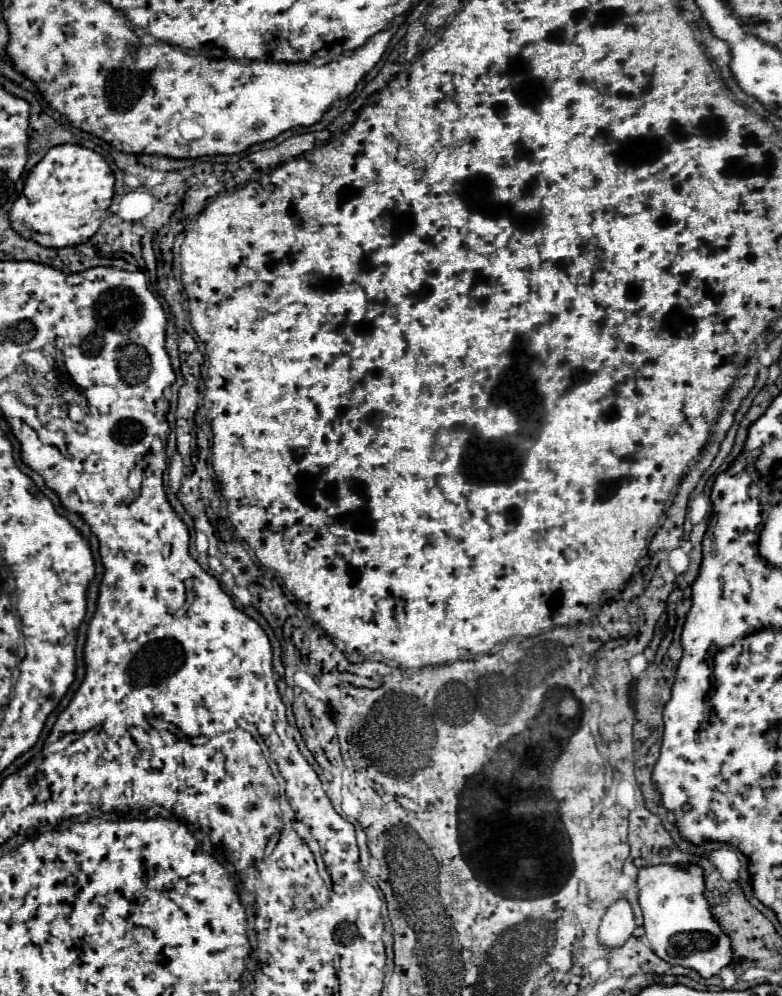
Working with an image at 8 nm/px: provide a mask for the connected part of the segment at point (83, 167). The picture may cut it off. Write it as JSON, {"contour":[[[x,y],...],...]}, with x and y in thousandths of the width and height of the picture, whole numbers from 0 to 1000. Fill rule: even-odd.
{"contour":[[[101,145],[68,147],[55,157],[55,161],[47,163],[42,167],[42,171],[37,173],[37,177],[32,181],[32,193],[27,193],[27,197],[17,205],[17,211],[12,213],[14,229],[24,237],[42,241],[58,249],[86,249],[86,247],[109,245],[127,231],[127,227],[134,219],[134,213],[142,207],[145,185],[147,185],[147,177],[142,173],[142,169],[137,167],[137,163],[124,153],[106,149]]]}

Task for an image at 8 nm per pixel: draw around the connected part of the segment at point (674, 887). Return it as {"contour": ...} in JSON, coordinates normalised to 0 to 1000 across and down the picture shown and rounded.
{"contour":[[[843,867],[825,869],[815,880],[817,910],[825,922],[825,938],[832,952],[861,970],[891,974],[899,982],[919,978],[937,964],[932,940],[914,924],[909,910],[902,902],[899,873],[891,867]]]}

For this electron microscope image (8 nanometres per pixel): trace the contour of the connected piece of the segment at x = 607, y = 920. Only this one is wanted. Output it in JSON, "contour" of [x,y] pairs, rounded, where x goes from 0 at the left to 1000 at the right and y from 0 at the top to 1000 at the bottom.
{"contour":[[[792,902],[776,912],[769,924],[766,946],[779,952],[789,952],[802,946],[809,934],[812,934],[812,922],[809,922],[807,908],[799,902]]]}

